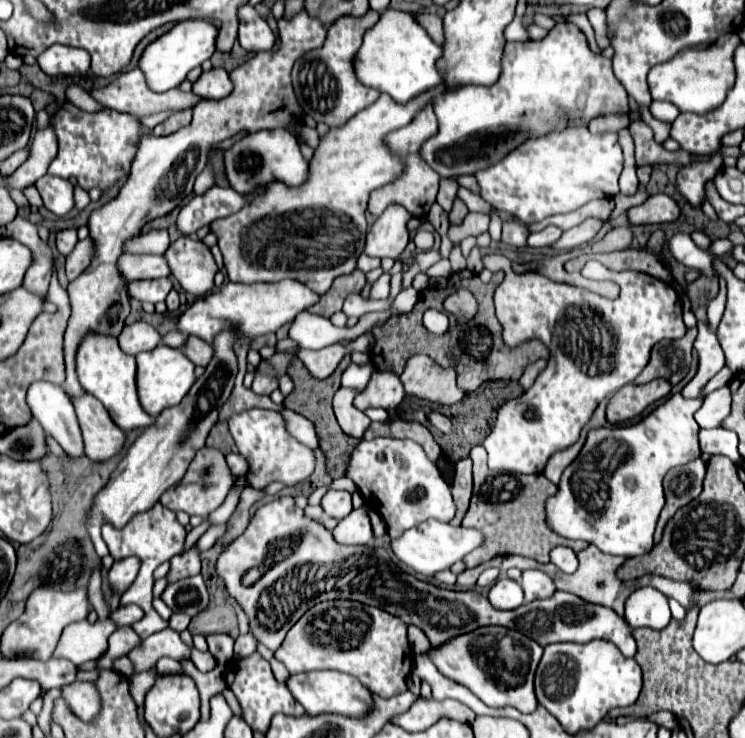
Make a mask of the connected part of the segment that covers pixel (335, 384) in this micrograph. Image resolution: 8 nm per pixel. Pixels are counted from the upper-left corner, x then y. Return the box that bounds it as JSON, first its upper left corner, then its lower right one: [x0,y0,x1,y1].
[283,355,357,479]

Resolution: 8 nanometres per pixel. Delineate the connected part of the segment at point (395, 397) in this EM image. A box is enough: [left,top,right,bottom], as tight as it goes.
[353,371,405,411]

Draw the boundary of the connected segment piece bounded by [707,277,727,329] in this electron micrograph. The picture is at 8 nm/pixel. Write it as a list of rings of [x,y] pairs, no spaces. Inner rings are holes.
[[[719,278],[719,293],[711,300],[707,308],[707,323],[710,328],[717,328],[723,316],[726,304],[727,287],[723,278]]]

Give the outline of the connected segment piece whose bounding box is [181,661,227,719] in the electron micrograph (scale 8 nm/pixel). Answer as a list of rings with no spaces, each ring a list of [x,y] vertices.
[[[191,661],[187,663],[181,663],[183,669],[185,669],[185,675],[191,675],[199,687],[199,694],[201,700],[201,719],[207,719],[207,715],[210,715],[209,701],[213,695],[217,693],[223,693],[225,691],[225,667],[215,667],[213,671],[209,673],[199,673],[195,669],[195,665]]]

